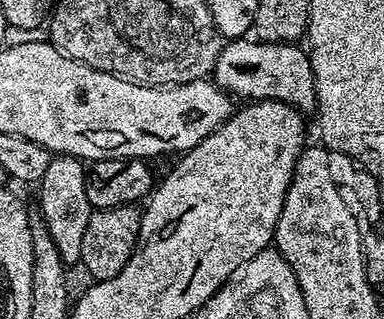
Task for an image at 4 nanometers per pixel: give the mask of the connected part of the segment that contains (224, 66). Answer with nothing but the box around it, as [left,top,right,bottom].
[212,38,318,114]

